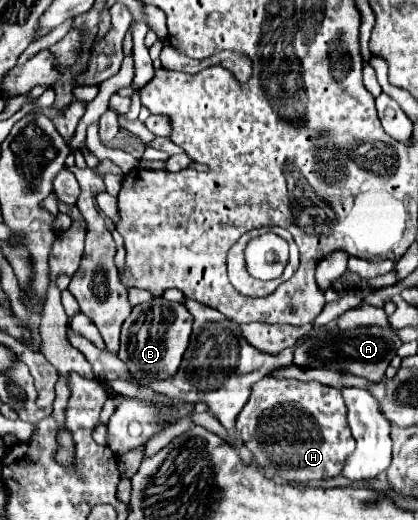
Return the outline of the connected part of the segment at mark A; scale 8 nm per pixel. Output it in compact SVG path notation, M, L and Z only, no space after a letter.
M314 327L310 331L310 335L298 347L294 347L292 365L298 365L302 369L318 367L318 369L346 371L352 375L362 375L372 381L380 381L400 345L402 345L402 341L392 328L358 327L358 329L352 329L346 333L340 329Z

